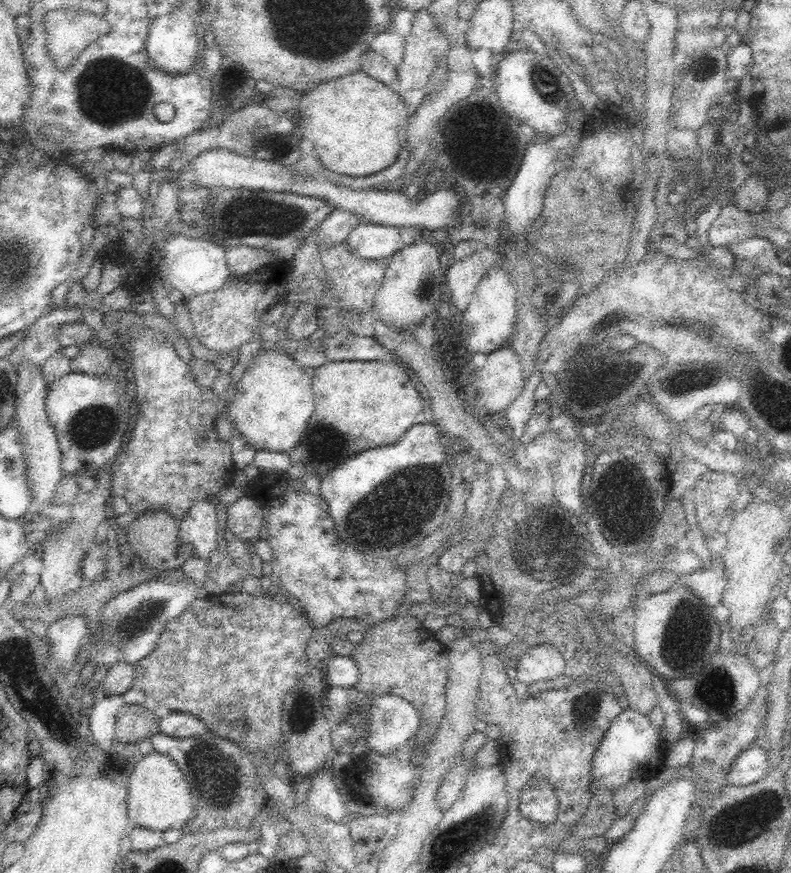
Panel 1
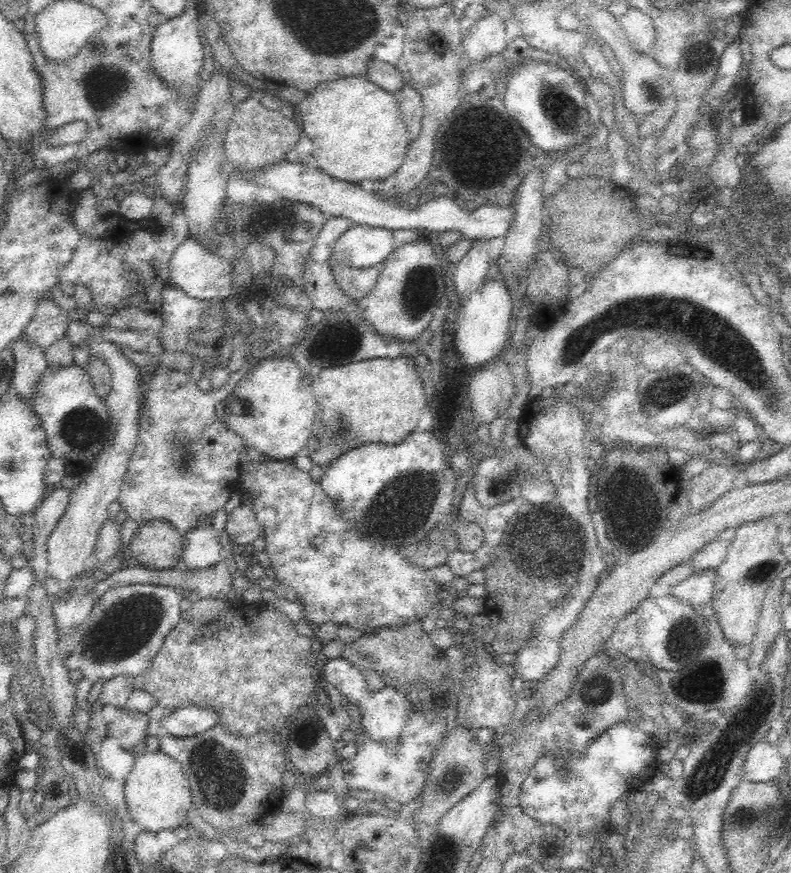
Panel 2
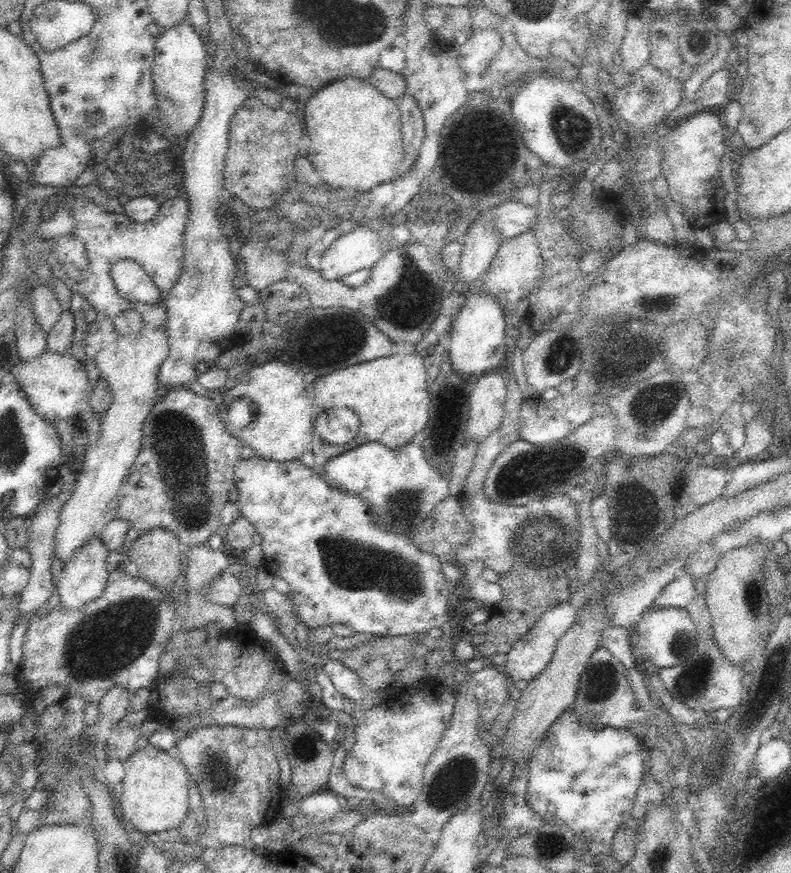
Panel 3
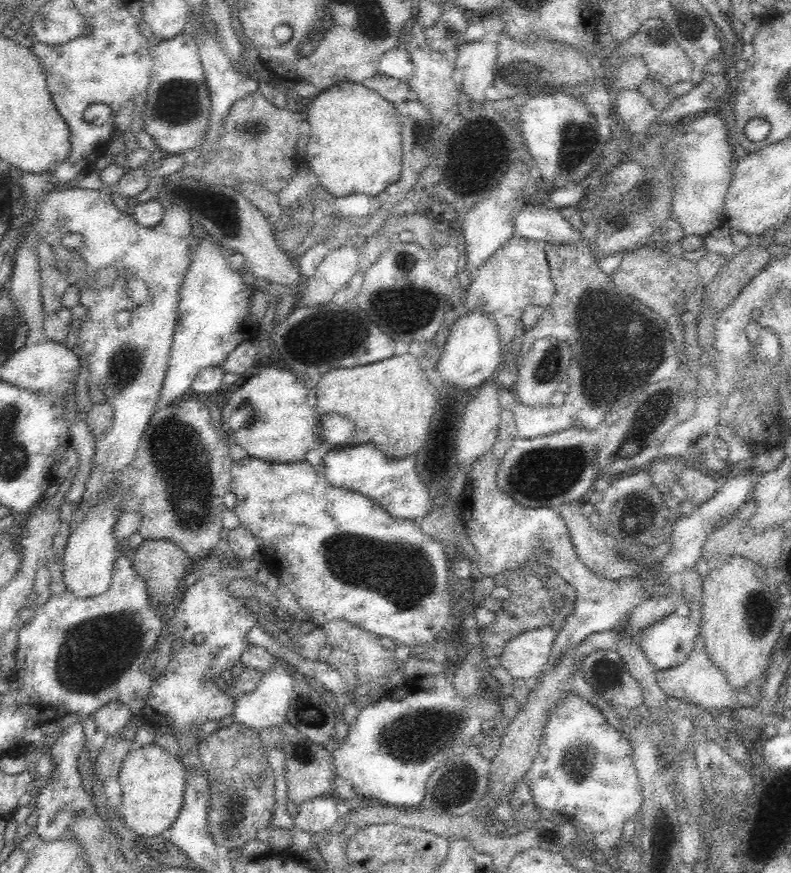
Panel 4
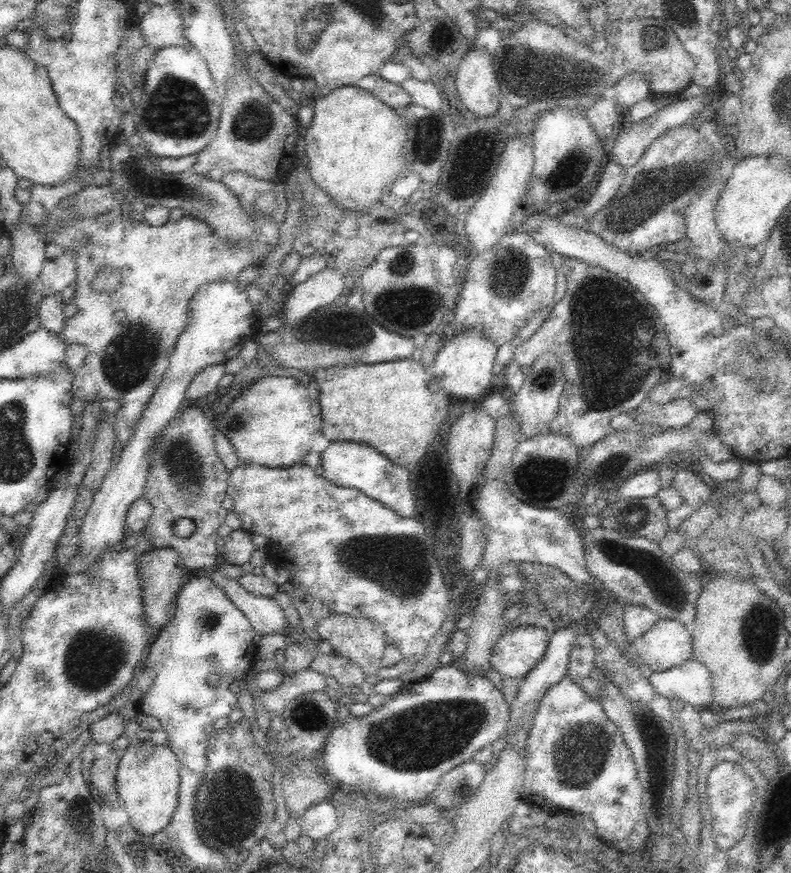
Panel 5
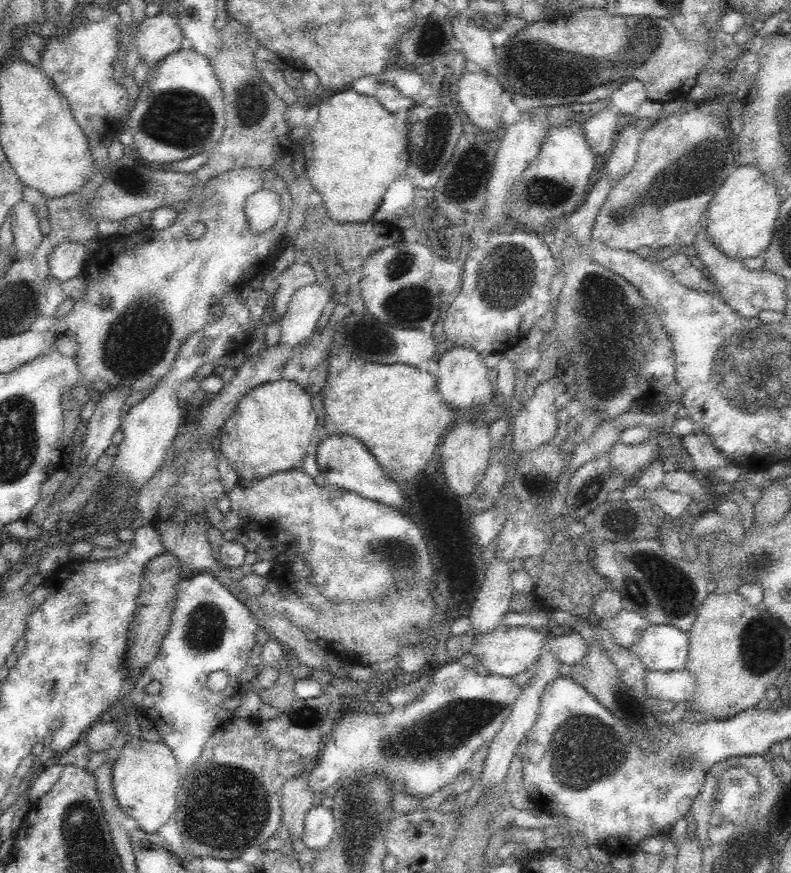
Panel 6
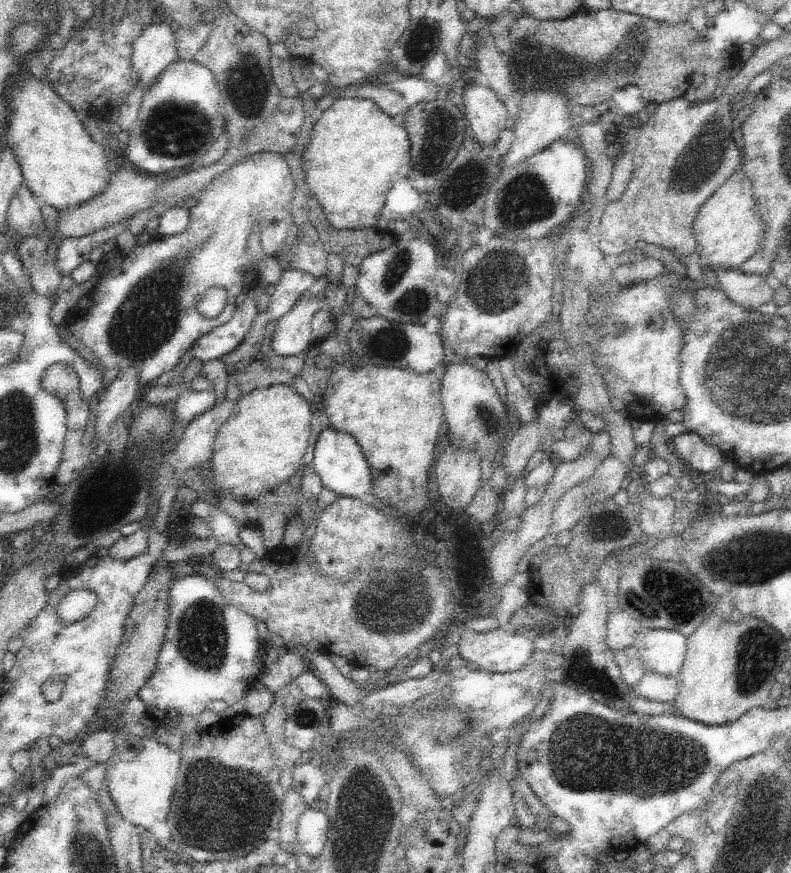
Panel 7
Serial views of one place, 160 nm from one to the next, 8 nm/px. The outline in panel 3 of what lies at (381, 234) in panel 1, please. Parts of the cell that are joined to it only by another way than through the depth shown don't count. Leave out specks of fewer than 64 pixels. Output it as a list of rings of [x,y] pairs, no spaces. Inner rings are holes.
[[[359,225],[355,230],[342,233],[341,236],[332,242],[332,245],[324,252],[321,259],[320,273],[326,280],[340,280],[344,276],[358,272],[358,270],[371,269],[380,261],[384,252],[389,251],[392,238],[380,238],[378,231],[368,226]]]

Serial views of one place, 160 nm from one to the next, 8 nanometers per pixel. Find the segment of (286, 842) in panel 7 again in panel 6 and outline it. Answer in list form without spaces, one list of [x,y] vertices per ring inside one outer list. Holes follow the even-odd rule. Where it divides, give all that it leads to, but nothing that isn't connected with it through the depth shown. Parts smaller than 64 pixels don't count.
[[[303,772],[298,777],[290,778],[281,789],[283,832],[299,852],[306,848],[301,839],[306,813],[319,803],[320,797],[310,790],[308,775]]]

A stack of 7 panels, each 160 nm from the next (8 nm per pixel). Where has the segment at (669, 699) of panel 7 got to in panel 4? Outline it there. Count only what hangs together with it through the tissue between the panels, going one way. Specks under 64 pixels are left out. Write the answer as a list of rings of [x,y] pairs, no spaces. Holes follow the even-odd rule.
[[[701,639],[696,640],[695,647],[684,662],[668,670],[656,670],[655,677],[667,696],[680,699],[684,707],[693,705],[696,708],[703,708],[707,715],[714,712],[727,714],[739,705],[737,691],[730,686],[724,673],[712,662]]]

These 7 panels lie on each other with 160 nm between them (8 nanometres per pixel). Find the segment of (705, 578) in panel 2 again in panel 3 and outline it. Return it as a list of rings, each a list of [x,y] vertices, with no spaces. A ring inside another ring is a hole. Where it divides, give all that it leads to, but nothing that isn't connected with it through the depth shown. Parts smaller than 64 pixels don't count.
[[[677,572],[672,580],[660,590],[660,598],[653,600],[653,607],[672,606],[685,609],[689,602],[698,595],[692,578],[684,572]]]

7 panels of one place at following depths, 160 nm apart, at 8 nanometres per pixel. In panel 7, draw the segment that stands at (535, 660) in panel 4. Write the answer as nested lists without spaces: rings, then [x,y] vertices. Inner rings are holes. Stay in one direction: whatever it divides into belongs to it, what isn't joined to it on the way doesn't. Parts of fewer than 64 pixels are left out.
[[[501,625],[484,632],[476,632],[465,627],[456,645],[459,650],[458,655],[468,662],[478,664],[478,670],[500,674],[520,670],[532,663],[532,653],[535,650],[533,640],[529,636],[519,631],[514,634]]]

